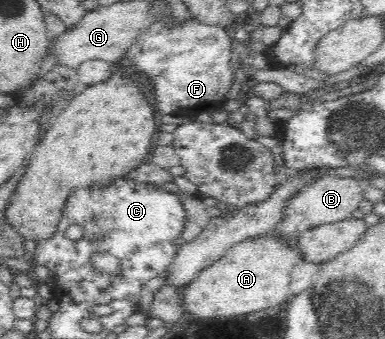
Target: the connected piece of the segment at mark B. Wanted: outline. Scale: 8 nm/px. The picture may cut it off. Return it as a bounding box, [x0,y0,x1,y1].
[274,176,364,258]

